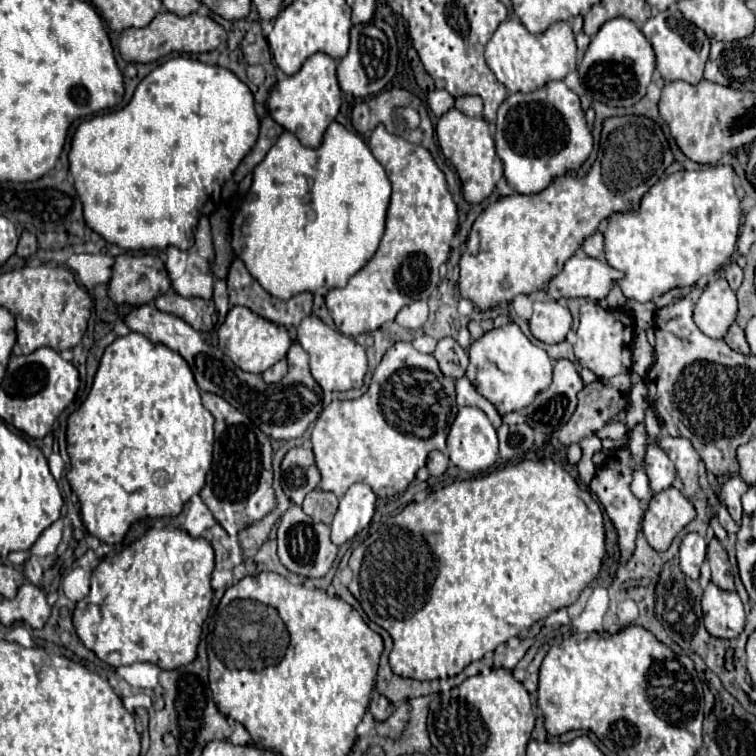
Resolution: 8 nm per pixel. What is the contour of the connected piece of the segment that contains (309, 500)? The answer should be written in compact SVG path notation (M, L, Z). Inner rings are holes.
M314 489L312 493L308 493L304 497L304 503L302 503L302 511L312 517L314 521L320 521L320 523L326 523L330 525L332 523L332 517L338 509L338 499L334 493L328 493L328 491L322 491L322 489Z

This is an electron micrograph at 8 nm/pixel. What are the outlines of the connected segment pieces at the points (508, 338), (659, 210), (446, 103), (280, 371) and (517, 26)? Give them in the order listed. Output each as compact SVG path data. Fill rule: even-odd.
M516 323L490 329L472 343L470 353L478 355L476 389L496 407L500 415L522 411L534 401L536 393L544 391L552 383L552 361L548 353L532 345Z
M730 165L708 167L702 171L678 171L666 179L654 183L640 199L638 211L612 213L604 231L604 255L606 263L624 273L616 285L626 299L640 303L652 301L670 289L696 283L700 277L710 275L722 267L722 263L734 253L736 237L742 225L740 199L734 189L734 169Z
M436 89L436 91L432 91L432 93L428 93L428 105L430 105L430 109L434 111L434 115L436 117L442 117L450 107L454 107L454 101L450 101L450 93L448 91L444 91L444 89Z
M282 359L282 361L274 363L270 369L266 369L266 371L262 373L262 377L264 377L264 381L268 381L268 383L278 383L278 381L286 375L286 371L288 371L288 361Z
M508 19L500 23L496 33L486 45L486 63L494 71L496 79L506 85L510 93L530 93L548 81L564 79L576 69L576 41L568 21L558 21L542 33L528 33L528 29L516 21Z

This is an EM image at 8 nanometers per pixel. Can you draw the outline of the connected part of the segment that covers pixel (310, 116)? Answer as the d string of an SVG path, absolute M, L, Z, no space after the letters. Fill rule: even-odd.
M314 53L310 59L306 59L306 63L298 73L278 81L272 87L268 99L268 111L274 117L274 121L280 123L290 133L294 133L302 145L318 147L324 129L336 119L340 111L340 101L342 91L336 79L336 59L332 59L326 53Z

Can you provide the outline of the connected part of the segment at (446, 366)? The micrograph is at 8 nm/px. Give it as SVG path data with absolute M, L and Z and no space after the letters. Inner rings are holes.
M444 337L438 341L434 357L440 365L440 371L452 379L464 377L466 375L466 367L468 367L468 355L466 351L456 343L456 339L452 337Z

